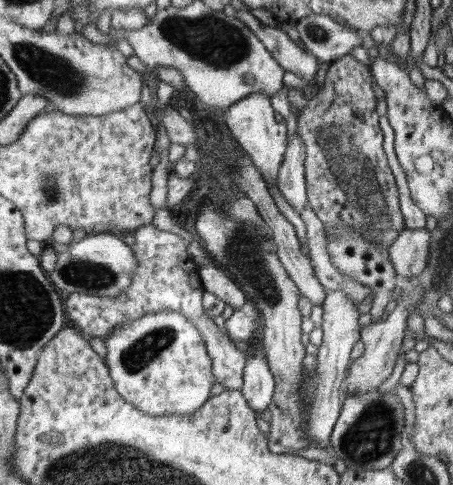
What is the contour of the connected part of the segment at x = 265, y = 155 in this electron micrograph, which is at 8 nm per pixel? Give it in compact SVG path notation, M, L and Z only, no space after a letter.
M251 93L250 97L244 97L242 101L228 108L223 118L233 137L240 143L240 147L248 153L253 164L261 171L267 186L277 186L277 171L287 150L288 133L285 123L276 122L268 94Z

